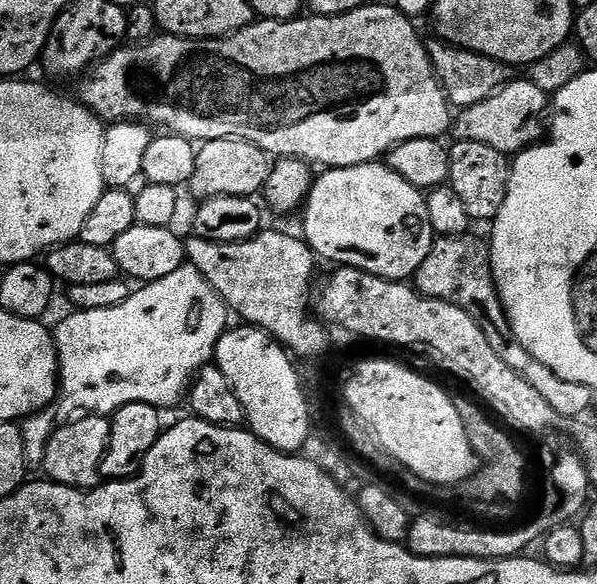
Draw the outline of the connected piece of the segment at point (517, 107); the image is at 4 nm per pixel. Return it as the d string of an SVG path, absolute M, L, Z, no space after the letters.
M513 78L498 92L491 94L491 98L483 98L483 102L475 102L475 106L460 109L451 125L451 132L457 140L483 142L483 146L491 146L491 150L499 150L512 158L523 149L532 148L546 139L550 112L550 93L539 90L531 79Z

